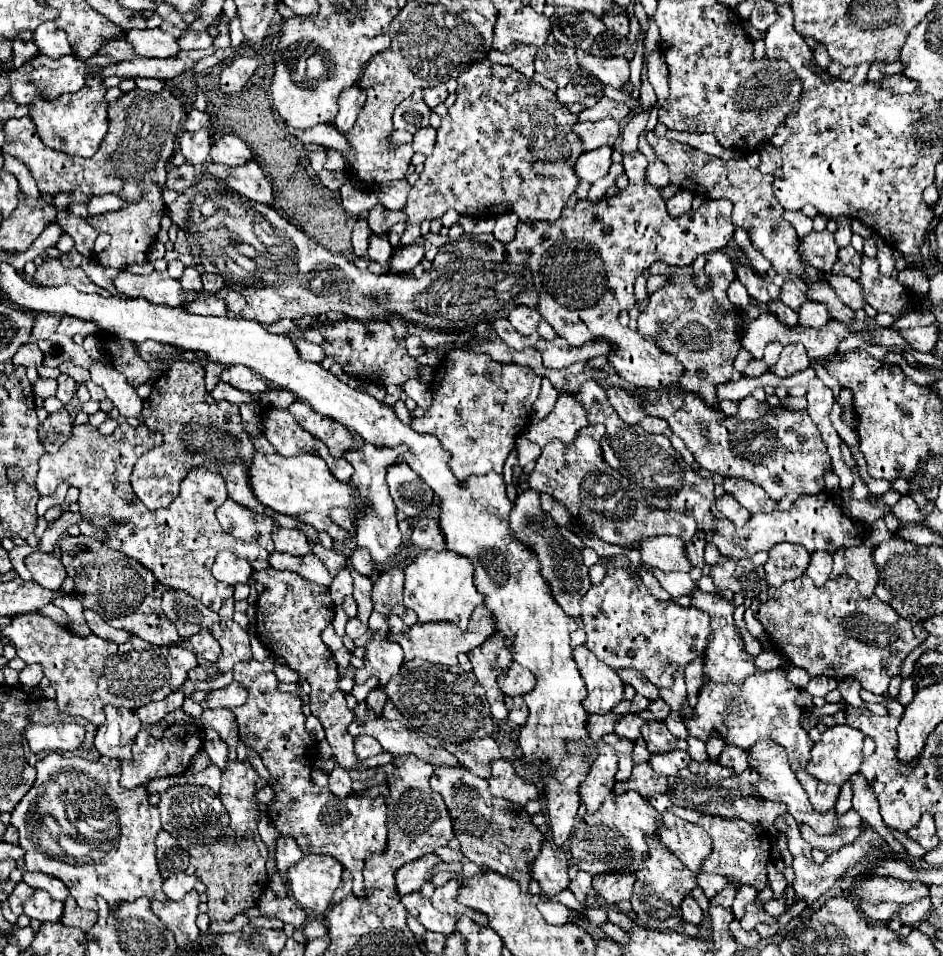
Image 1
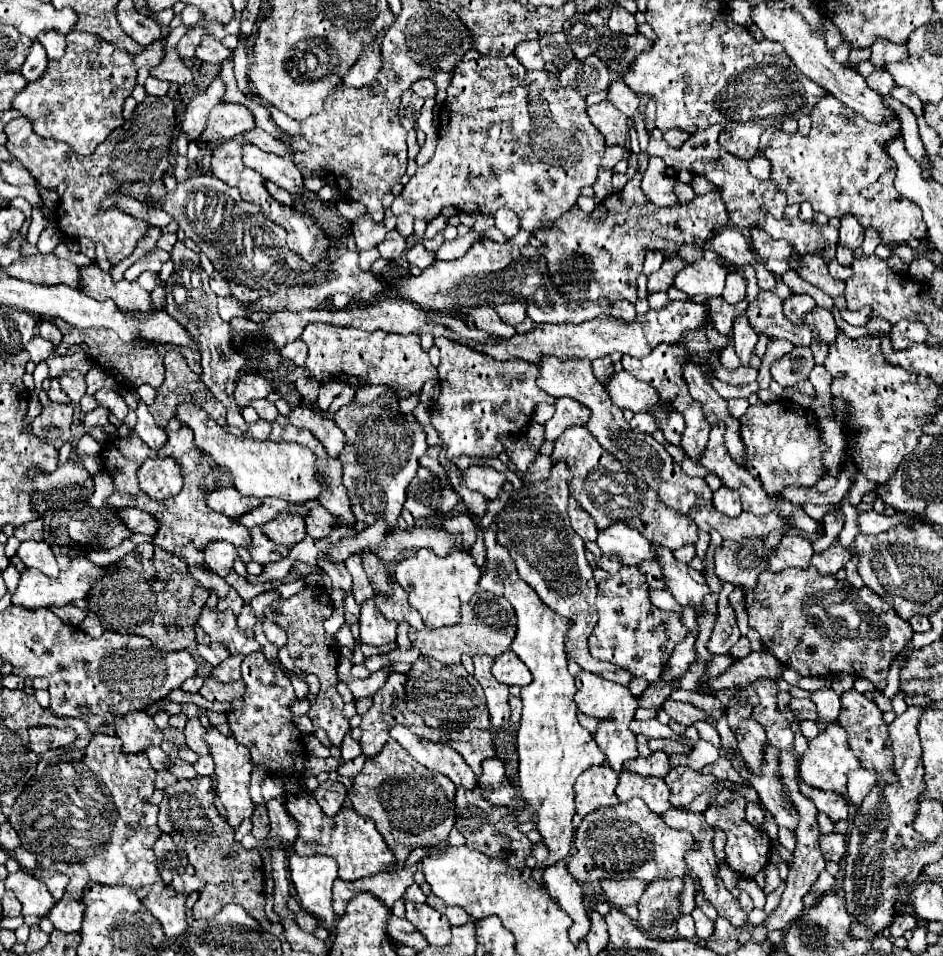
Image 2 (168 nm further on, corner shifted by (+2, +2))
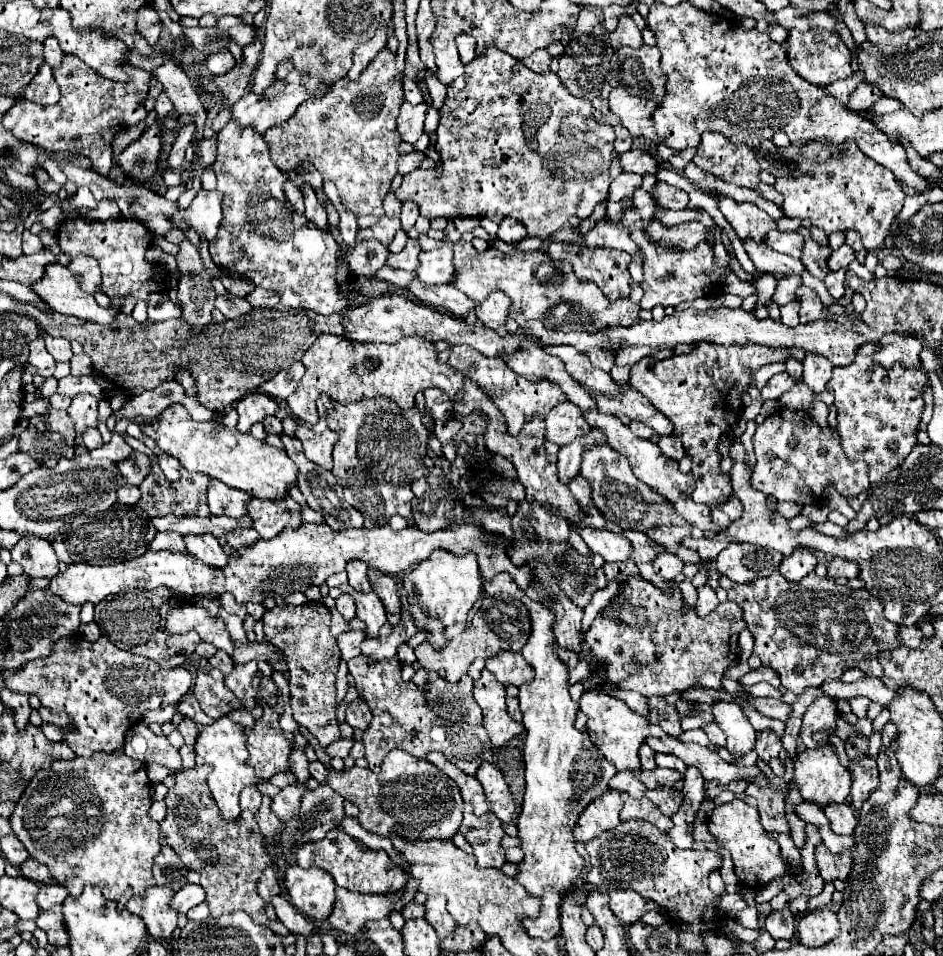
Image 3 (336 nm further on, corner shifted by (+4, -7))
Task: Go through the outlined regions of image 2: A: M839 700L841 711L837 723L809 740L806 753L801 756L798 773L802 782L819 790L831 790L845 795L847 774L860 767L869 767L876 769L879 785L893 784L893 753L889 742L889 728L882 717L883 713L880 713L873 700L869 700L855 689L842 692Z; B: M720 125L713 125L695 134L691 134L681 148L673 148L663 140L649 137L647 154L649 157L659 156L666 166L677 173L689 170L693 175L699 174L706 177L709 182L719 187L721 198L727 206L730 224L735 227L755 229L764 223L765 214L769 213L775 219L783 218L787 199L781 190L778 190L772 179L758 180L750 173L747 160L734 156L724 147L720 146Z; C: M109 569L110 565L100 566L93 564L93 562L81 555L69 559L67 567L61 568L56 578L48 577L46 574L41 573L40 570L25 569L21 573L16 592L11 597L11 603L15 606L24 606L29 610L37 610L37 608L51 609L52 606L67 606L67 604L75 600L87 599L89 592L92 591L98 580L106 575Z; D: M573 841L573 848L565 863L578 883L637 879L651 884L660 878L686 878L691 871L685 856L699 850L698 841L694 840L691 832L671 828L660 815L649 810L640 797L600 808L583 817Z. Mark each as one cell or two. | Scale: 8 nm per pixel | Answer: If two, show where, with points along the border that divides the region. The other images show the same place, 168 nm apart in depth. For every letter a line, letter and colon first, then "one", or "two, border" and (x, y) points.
A: two, border (837, 722), (846, 733), (849, 748), (859, 760), (861, 766)
B: one
C: one
D: one

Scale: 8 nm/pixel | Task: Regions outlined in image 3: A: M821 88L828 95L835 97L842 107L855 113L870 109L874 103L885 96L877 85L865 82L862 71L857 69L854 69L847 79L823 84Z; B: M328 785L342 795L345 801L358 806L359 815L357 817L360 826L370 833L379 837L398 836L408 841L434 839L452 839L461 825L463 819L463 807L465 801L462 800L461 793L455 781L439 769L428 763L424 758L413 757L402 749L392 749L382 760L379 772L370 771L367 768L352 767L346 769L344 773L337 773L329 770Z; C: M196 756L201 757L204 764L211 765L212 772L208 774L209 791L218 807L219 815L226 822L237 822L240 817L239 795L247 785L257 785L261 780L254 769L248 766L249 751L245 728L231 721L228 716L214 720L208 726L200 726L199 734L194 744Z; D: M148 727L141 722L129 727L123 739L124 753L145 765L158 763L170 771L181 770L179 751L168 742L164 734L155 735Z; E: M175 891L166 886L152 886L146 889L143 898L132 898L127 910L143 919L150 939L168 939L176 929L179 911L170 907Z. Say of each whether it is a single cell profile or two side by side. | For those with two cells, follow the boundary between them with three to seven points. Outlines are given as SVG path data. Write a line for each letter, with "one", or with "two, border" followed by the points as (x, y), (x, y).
A: two, border (864, 82), (860, 82), (848, 94), (848, 108)
B: one
C: one
D: one
E: one

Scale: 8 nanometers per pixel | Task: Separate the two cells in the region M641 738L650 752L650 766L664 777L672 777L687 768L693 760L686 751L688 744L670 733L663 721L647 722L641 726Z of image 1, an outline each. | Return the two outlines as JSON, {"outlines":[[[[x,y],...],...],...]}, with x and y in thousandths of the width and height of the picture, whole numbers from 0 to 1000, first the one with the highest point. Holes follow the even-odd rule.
{"outlines":[[[[684,754],[680,759],[680,772],[685,775],[689,789],[703,789],[712,785],[730,782],[729,776],[714,770],[703,754]]],[[[726,783],[712,785],[712,787],[703,787],[703,789],[690,789],[688,795],[689,801],[704,813],[713,813],[720,805],[729,803],[735,795]]]]}

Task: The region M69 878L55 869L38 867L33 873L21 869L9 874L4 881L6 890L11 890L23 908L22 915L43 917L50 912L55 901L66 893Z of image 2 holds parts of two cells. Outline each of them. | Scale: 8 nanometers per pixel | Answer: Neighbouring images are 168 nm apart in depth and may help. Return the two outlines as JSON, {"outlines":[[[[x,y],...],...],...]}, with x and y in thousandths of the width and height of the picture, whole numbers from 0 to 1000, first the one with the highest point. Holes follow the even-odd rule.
{"outlines":[[[[45,907],[36,910],[35,915],[49,926],[49,929],[51,929],[58,942],[64,941],[66,936],[70,934],[70,928],[72,928],[73,924],[72,916],[64,914],[58,909],[47,909]]],[[[22,909],[10,914],[4,922],[6,931],[12,931],[24,950],[23,957],[46,959],[53,954],[58,941],[49,926],[35,913]]]]}

